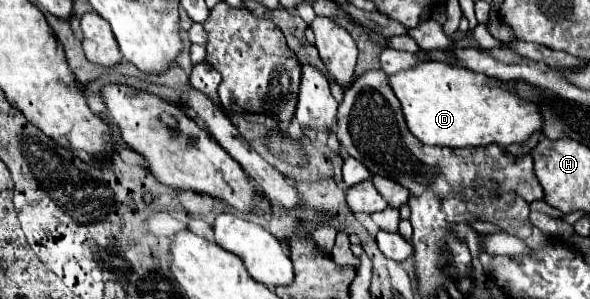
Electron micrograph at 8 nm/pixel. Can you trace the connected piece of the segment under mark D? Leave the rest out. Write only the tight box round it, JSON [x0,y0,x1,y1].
[389,60,541,146]

